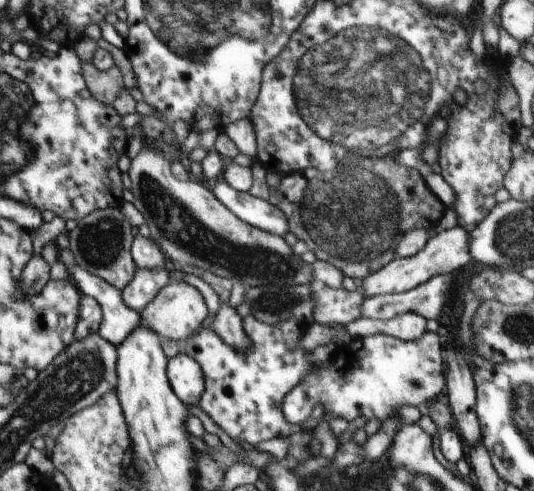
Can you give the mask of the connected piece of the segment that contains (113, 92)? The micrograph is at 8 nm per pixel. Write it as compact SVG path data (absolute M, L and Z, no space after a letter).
M81 62L82 75L93 97L99 103L111 105L123 90L123 76L120 69L113 65L108 70L100 70L90 63Z

